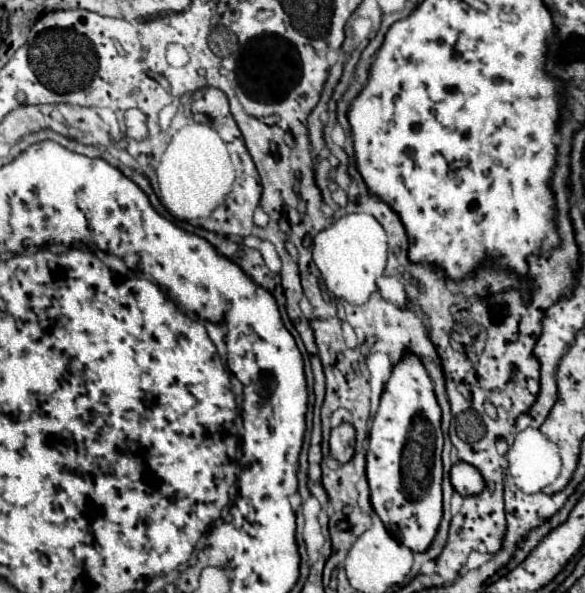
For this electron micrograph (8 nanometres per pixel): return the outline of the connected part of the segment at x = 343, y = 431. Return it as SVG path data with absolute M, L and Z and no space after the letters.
M342 422L332 430L330 436L330 452L334 454L336 460L348 462L354 454L354 444L356 444L356 430L352 424Z

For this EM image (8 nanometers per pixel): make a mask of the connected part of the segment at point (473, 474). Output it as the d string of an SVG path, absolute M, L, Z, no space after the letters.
M458 462L452 466L452 472L450 472L450 480L452 480L452 486L456 492L460 492L462 496L470 496L470 494L478 494L482 492L484 488L484 480L480 476L480 472L466 464L466 462Z

